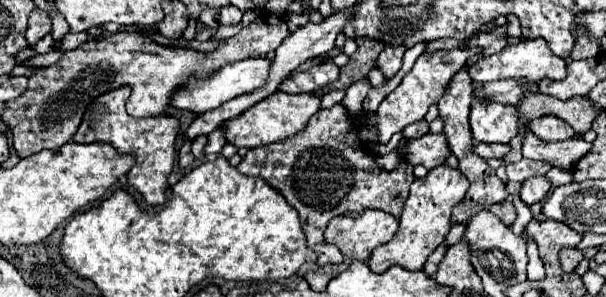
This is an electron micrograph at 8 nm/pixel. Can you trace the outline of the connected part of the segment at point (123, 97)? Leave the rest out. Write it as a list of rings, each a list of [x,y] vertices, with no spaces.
[[[123,85],[119,89],[107,91],[99,95],[85,111],[83,121],[73,137],[77,143],[91,143],[83,141],[89,133],[93,133],[95,141],[113,143],[123,153],[135,153],[137,163],[129,171],[129,183],[145,197],[149,205],[161,205],[167,201],[167,179],[175,163],[175,141],[181,131],[181,123],[177,117],[171,115],[155,115],[155,117],[131,117],[125,111],[125,103],[131,95],[131,87]]]

